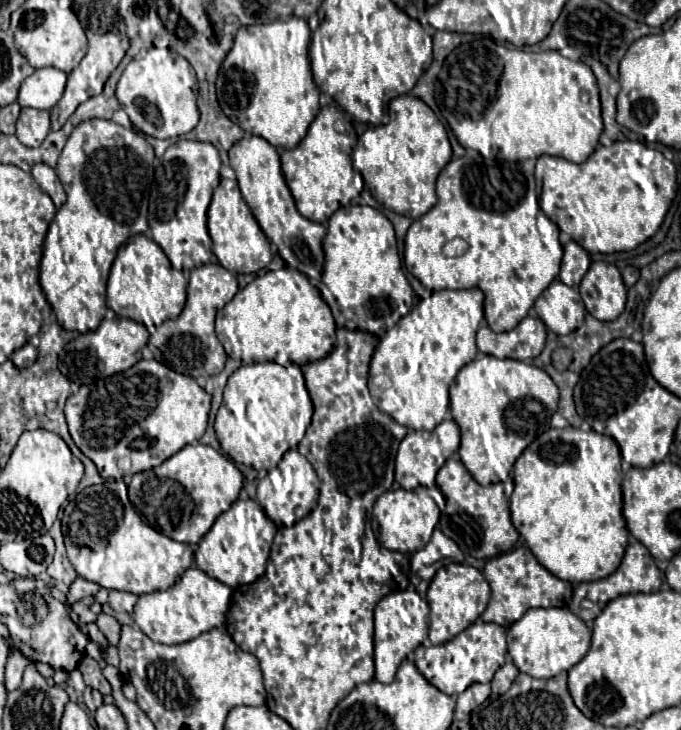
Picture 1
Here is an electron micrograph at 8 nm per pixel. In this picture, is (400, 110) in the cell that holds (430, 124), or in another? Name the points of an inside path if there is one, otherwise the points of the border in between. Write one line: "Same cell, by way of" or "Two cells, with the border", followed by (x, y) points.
Same cell, by way of (429, 119), (413, 103)

